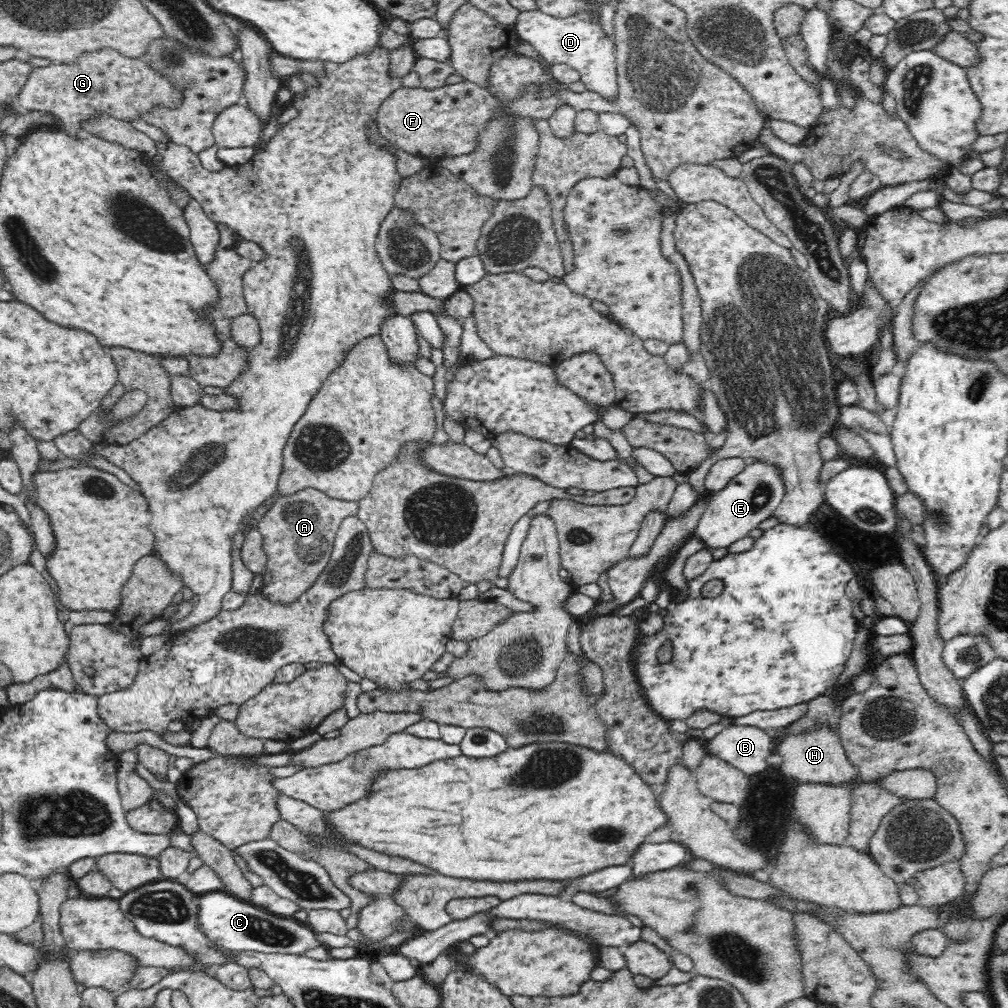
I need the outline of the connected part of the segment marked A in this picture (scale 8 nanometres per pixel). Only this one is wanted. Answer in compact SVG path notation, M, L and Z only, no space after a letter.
M310 488L278 498L258 524L258 530L262 533L262 547L269 556L262 595L270 597L272 601L289 603L308 590L330 563L332 545L342 520L357 516L358 507L356 502L329 498Z

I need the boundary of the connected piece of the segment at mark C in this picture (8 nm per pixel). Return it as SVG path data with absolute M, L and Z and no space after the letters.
M211 890L197 897L200 933L223 950L302 955L305 950L323 945L319 934L316 934L309 925L291 922L285 917L270 914L226 890Z

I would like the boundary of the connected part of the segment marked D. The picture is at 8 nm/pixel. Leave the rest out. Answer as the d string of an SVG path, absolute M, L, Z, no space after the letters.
M536 9L519 12L515 31L524 46L534 48L550 64L568 64L580 73L587 91L598 92L610 100L618 99L616 49L614 38L602 28L599 10L580 10L572 16L557 18Z

